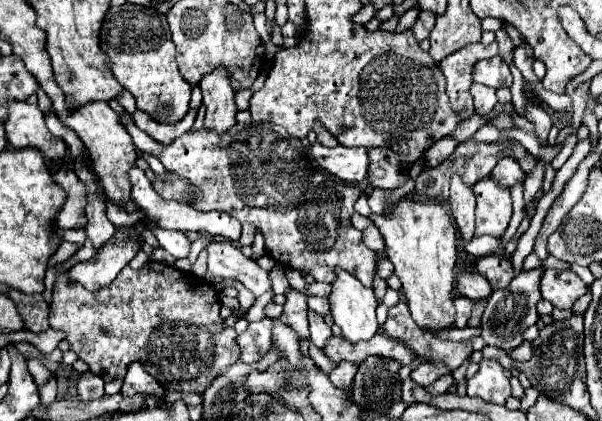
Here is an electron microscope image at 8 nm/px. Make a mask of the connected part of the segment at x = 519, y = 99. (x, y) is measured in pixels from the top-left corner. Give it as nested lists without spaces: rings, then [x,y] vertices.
[[[515,63],[509,64],[509,68],[513,75],[513,84],[510,87],[512,103],[514,105],[515,112],[520,116],[524,116],[525,107],[527,107],[527,105],[530,103],[530,101],[525,97],[522,89],[524,79],[519,69],[515,66]]]

